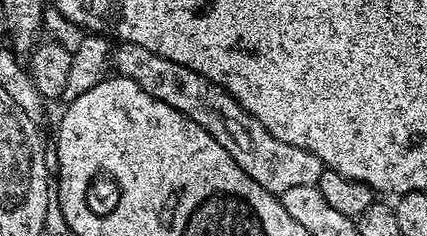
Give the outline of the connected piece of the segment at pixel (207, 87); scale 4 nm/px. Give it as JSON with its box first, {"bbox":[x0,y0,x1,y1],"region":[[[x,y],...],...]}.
{"bbox":[111,42,325,197],"region":[[[116,42],[111,49],[111,64],[115,75],[125,77],[129,81],[137,81],[149,97],[157,97],[157,101],[165,101],[177,113],[197,121],[233,161],[261,189],[265,189],[276,197],[282,197],[285,189],[293,189],[297,185],[318,184],[321,173],[325,169],[322,161],[313,157],[305,149],[297,149],[297,145],[285,145],[285,141],[277,141],[269,129],[237,102],[225,89],[221,89],[213,81],[201,77],[201,73],[193,73],[193,69],[185,69],[185,65],[177,65],[177,61],[169,61],[169,57],[157,57],[157,53],[149,53],[136,43]]]}

